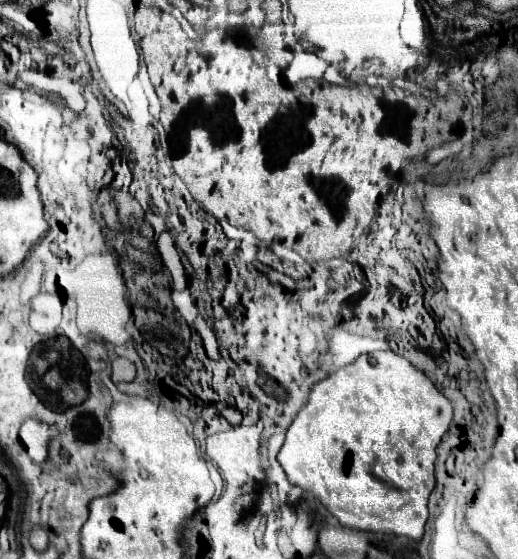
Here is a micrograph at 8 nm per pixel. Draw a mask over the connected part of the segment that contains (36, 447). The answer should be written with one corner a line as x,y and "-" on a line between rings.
28,420
20,428
20,440
24,442
24,446
26,446
26,450
34,462
46,460
48,440
52,436
56,436
56,428
44,426
42,422
36,422
36,420

